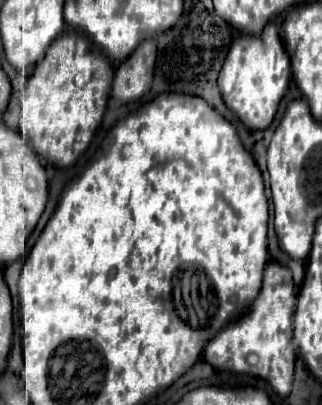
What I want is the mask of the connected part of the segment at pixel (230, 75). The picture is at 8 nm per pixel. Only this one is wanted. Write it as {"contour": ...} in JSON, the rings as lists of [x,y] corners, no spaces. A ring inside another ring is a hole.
{"contour":[[[268,23],[262,35],[240,35],[230,45],[228,57],[222,65],[218,87],[222,99],[230,111],[234,111],[240,121],[250,131],[268,129],[278,113],[278,105],[290,83],[290,55],[286,53],[280,31],[274,23]]]}

